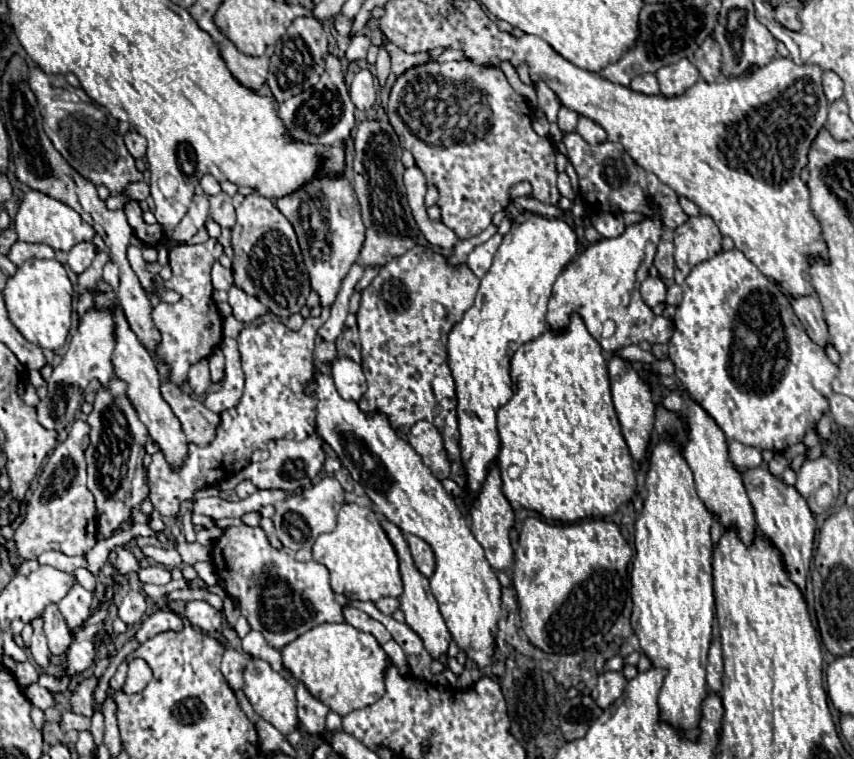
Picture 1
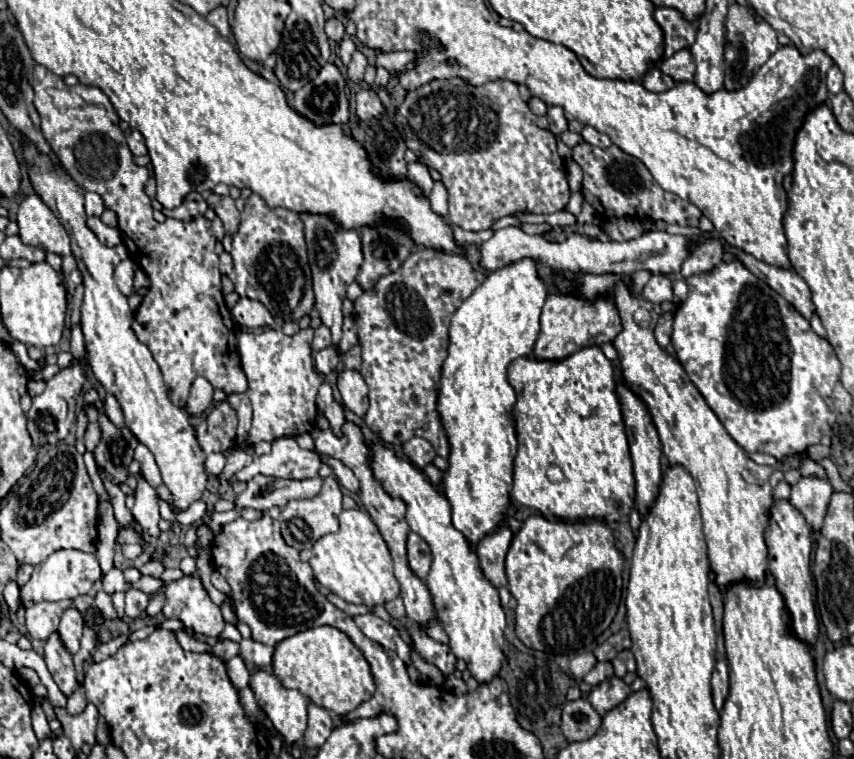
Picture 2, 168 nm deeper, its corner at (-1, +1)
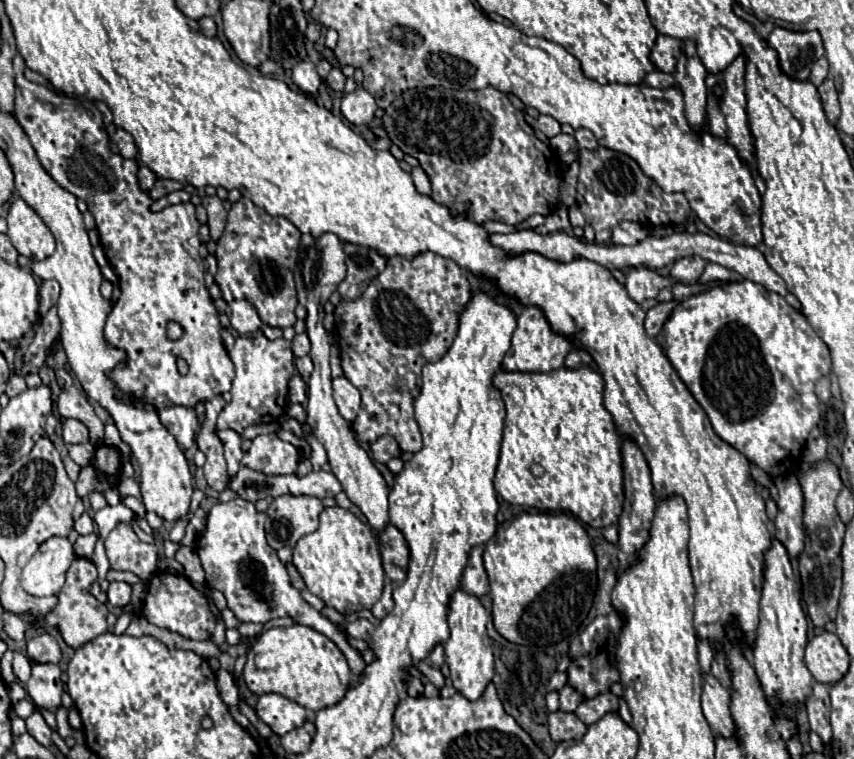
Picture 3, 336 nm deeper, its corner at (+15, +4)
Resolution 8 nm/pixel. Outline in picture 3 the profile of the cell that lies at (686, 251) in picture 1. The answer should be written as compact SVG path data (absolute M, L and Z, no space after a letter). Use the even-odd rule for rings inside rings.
M694 255L694 257L682 257L682 259L678 259L674 263L670 275L676 281L684 283L684 285L694 285L700 279L704 267L706 267L706 261L702 257L698 257L698 255Z

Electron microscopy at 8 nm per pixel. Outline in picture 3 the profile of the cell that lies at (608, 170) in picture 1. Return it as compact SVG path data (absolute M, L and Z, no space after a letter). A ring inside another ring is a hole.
M598 147L596 151L578 151L580 175L576 185L576 203L588 225L596 231L596 243L610 245L612 229L622 221L636 221L648 227L676 225L688 219L688 199L684 193L664 193L654 179L646 177L640 165L618 151Z

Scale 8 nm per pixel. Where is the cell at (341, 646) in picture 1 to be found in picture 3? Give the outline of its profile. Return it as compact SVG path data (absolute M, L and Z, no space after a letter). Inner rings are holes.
M272 627L264 631L248 653L244 681L254 695L278 693L310 711L336 705L348 691L352 673L342 651L322 633L306 627Z

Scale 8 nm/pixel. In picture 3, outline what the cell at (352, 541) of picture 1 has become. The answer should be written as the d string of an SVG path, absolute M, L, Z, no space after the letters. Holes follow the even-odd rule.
M338 505L326 507L320 513L320 527L296 543L294 567L302 575L306 589L338 613L346 613L344 605L348 601L354 603L354 611L372 609L382 595L384 569L376 537L370 525Z

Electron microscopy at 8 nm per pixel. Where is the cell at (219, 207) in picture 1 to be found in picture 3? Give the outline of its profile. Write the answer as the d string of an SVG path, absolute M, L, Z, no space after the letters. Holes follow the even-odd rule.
M204 197L202 199L202 205L206 207L206 211L208 211L208 227L210 227L210 237L214 239L214 241L218 241L220 239L220 235L222 235L222 231L224 231L224 227L226 227L226 209L224 209L224 205L222 205L222 201L218 199L218 197Z

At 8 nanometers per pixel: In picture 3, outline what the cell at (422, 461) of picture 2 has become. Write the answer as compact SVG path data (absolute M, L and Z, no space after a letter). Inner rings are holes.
M382 435L380 439L376 439L370 445L370 451L378 463L388 463L392 457L400 457L400 453L402 453L396 439L392 439L390 435Z

